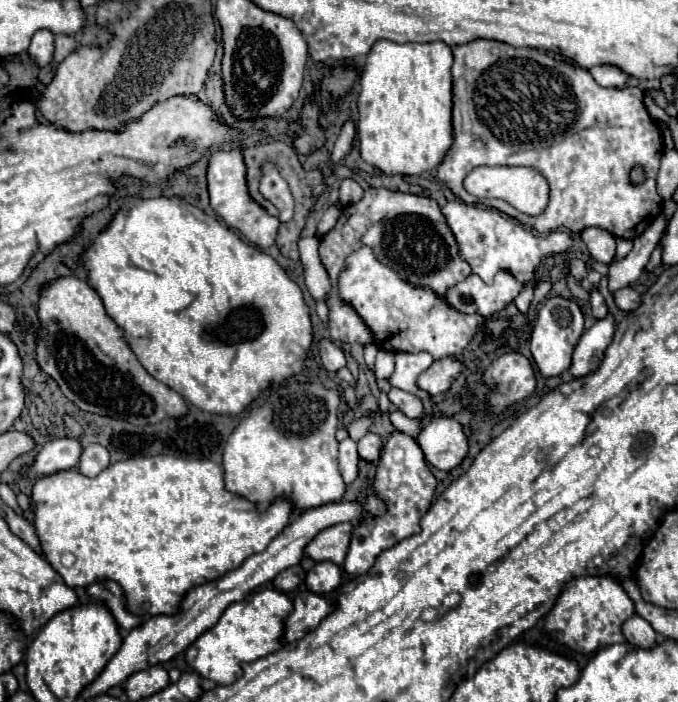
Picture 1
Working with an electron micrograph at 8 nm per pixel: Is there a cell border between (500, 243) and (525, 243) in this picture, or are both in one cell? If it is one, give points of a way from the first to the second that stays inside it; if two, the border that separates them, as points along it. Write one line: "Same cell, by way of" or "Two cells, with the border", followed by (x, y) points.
Same cell, by way of (512, 240)

